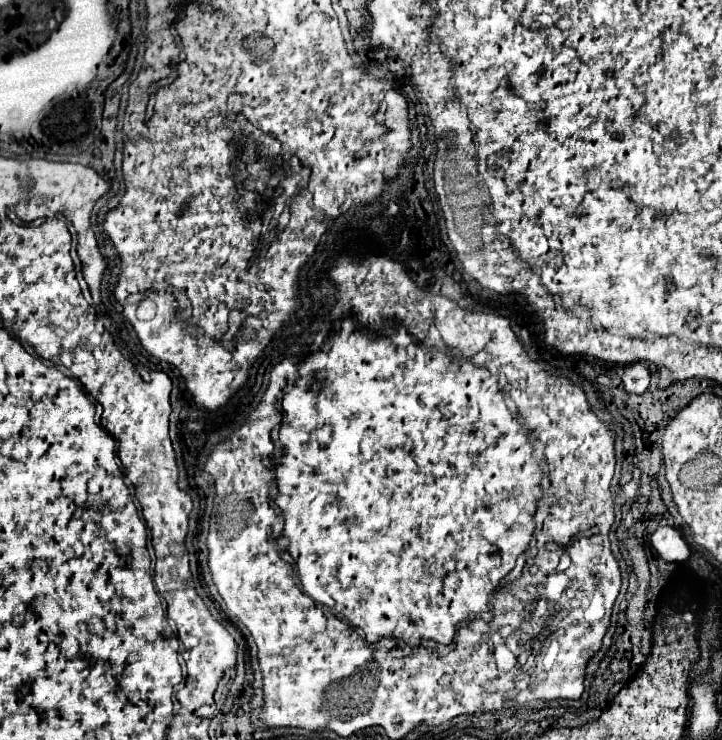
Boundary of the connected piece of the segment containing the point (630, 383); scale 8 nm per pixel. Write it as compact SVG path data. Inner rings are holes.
M637 362L633 366L623 366L621 380L627 394L643 394L649 388L649 370L645 364Z

